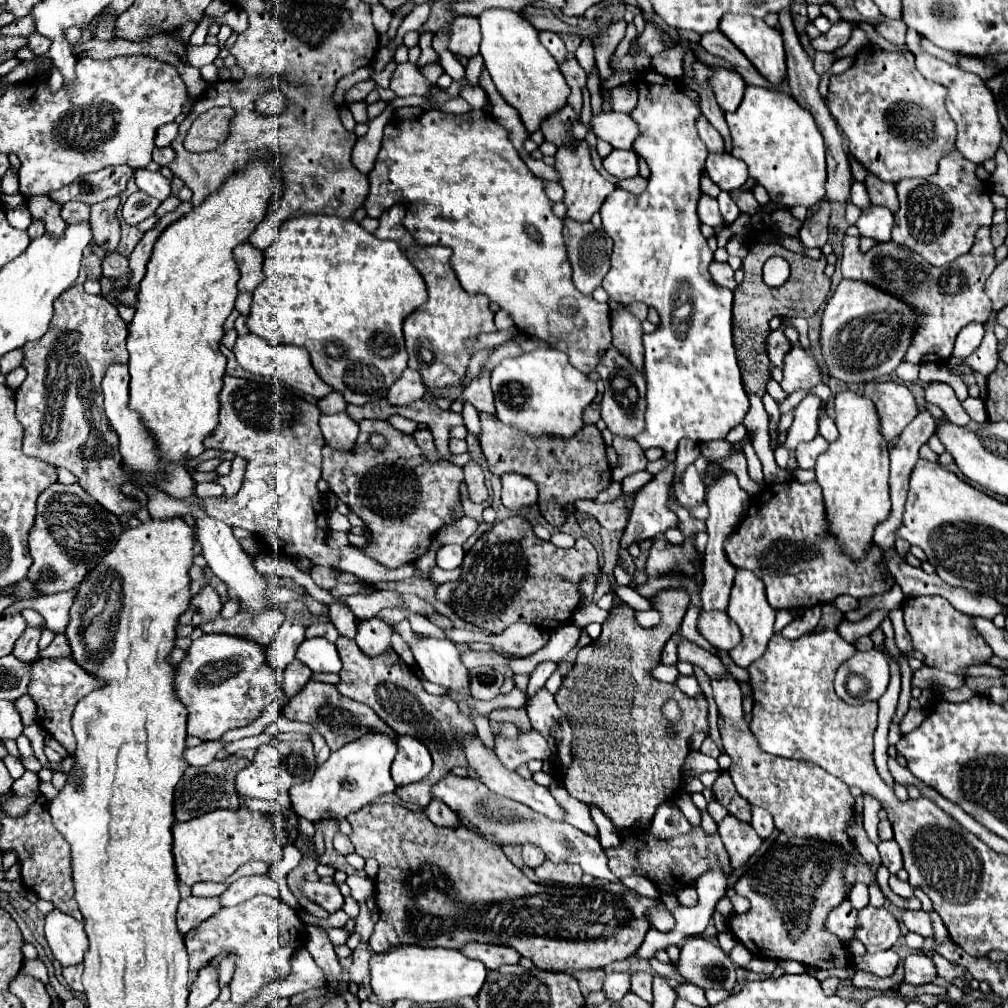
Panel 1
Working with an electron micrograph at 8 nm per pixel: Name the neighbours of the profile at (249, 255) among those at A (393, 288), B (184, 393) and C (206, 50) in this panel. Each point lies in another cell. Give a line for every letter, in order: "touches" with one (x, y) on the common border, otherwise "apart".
A: touches (262, 272)
B: touches (236, 264)
C: apart

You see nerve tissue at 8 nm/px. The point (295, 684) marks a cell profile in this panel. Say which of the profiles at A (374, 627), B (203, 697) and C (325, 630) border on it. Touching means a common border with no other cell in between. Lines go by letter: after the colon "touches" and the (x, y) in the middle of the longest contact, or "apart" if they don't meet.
A: apart
B: touches (281, 686)
C: apart

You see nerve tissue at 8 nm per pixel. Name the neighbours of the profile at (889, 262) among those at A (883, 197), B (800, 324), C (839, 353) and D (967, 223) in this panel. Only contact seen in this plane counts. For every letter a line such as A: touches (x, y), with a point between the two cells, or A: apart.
A: apart
B: apart
C: touches (896, 298)
D: touches (924, 258)

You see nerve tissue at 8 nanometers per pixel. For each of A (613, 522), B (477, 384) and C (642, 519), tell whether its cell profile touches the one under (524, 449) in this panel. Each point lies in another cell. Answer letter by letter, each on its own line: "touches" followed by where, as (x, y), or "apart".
A: touches (583, 499)
B: touches (487, 412)
C: apart

